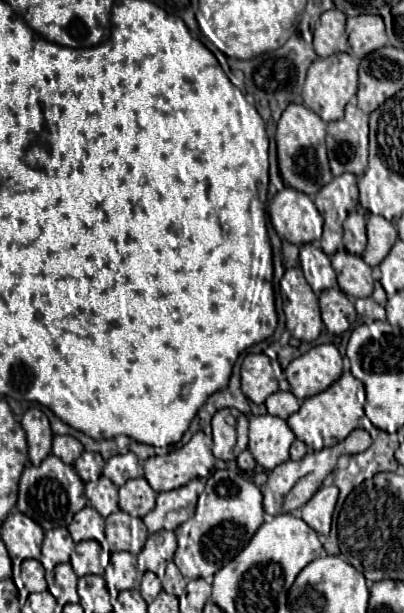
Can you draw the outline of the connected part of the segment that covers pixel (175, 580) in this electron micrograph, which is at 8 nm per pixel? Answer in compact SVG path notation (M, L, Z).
M170 561L168 567L166 567L166 575L164 575L164 579L162 579L162 587L164 587L164 591L180 597L180 591L184 591L186 583L188 583L188 579L184 579L184 575L180 575L178 567Z

